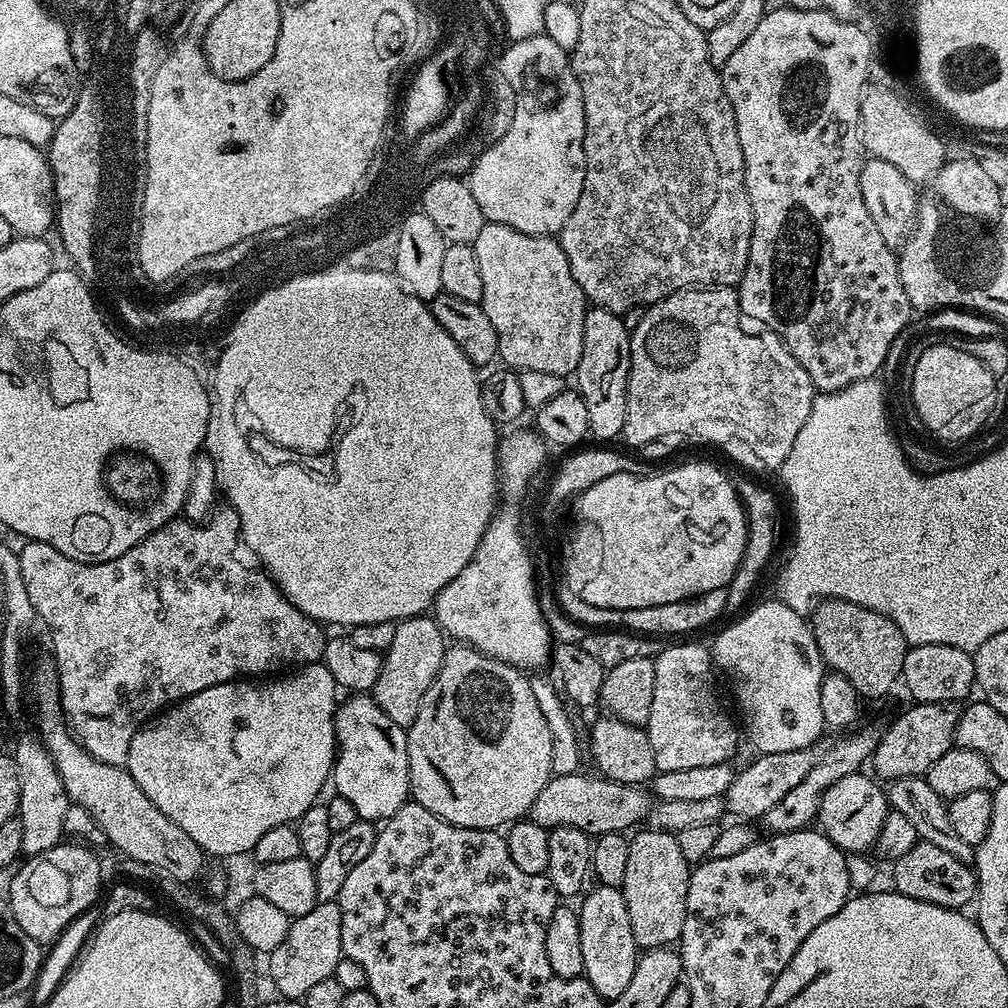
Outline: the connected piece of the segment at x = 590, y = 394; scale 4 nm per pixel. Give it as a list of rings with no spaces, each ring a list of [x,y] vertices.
[[[589,307],[582,334],[582,358],[578,358],[578,366],[574,373],[575,391],[580,393],[582,402],[586,402],[586,415],[590,417],[589,437],[596,442],[619,441],[624,434],[626,422],[626,390],[630,378],[630,328],[624,325],[625,317],[619,312],[611,312],[605,308]]]

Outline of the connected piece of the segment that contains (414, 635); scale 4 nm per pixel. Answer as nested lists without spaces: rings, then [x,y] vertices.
[[[431,615],[411,616],[396,624],[394,642],[390,642],[388,651],[382,656],[382,670],[378,674],[378,682],[371,690],[371,697],[398,726],[407,730],[418,718],[418,706],[422,706],[422,694],[430,690],[436,680],[438,670],[442,666],[442,658],[446,651],[446,633],[441,630]]]

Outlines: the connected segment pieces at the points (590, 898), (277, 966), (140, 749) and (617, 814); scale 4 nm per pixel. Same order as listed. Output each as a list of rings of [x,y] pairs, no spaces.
[[[605,884],[595,887],[589,887],[579,901],[581,904],[578,904],[582,930],[583,977],[607,1002],[616,1000],[618,994],[622,994],[622,990],[630,986],[630,978],[634,978],[636,969],[638,949],[634,942],[634,934],[630,930],[630,914],[626,914],[626,898],[623,891]]]
[[[325,900],[316,903],[314,910],[310,910],[310,914],[302,914],[289,923],[288,933],[282,946],[278,946],[267,957],[268,976],[272,979],[273,986],[281,992],[279,993],[281,997],[299,1001],[301,998],[307,997],[309,990],[318,982],[322,982],[322,978],[336,975],[336,967],[341,958],[342,914],[340,913],[340,905],[336,900]]]
[[[323,662],[303,665],[299,670],[291,674],[284,674],[281,680],[272,680],[269,684],[264,682],[253,682],[248,678],[237,678],[226,684],[215,684],[206,690],[202,690],[193,696],[185,696],[183,700],[173,703],[163,709],[159,714],[151,717],[147,724],[141,724],[139,730],[134,734],[130,742],[130,754],[128,755],[127,770],[142,786],[142,794],[174,822],[174,826],[182,826],[194,842],[209,857],[212,856],[240,856],[251,853],[252,847],[266,834],[266,830],[274,830],[274,826],[292,824],[300,819],[310,806],[321,799],[320,791],[324,788],[324,783],[329,783],[332,775],[332,765],[336,763],[338,749],[336,746],[336,709],[338,707],[338,689],[334,682],[334,674]]]
[[[580,772],[553,776],[542,786],[542,794],[534,802],[530,818],[538,826],[547,828],[561,828],[574,826],[578,830],[588,833],[595,838],[611,832],[627,833],[628,828],[635,829],[636,823],[647,821],[648,811],[654,800],[649,789],[634,784],[619,784],[613,780],[605,780],[599,775],[584,776]]]

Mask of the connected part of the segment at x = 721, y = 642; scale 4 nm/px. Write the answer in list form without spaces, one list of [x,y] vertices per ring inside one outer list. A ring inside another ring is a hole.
[[[779,598],[768,600],[765,604],[760,604],[757,608],[749,607],[743,614],[737,615],[736,620],[729,628],[724,628],[716,636],[716,645],[711,645],[710,651],[714,657],[714,664],[721,673],[725,672],[730,679],[736,680],[736,704],[740,707],[740,712],[744,715],[744,728],[748,731],[748,740],[757,749],[757,753],[778,754],[779,752],[793,752],[803,748],[811,748],[817,742],[816,739],[826,732],[824,719],[822,718],[822,678],[826,675],[826,665],[824,659],[820,657],[820,651],[816,645],[816,639],[812,633],[809,621],[801,613],[790,610],[784,601]]]

